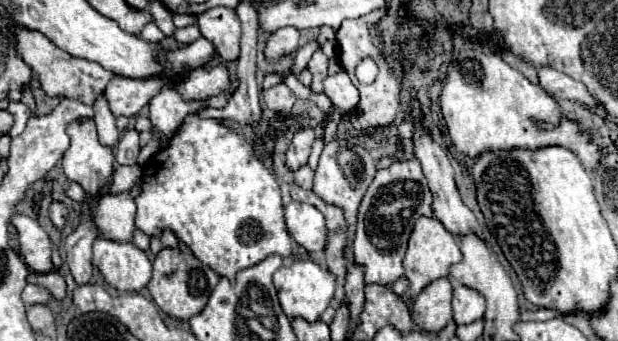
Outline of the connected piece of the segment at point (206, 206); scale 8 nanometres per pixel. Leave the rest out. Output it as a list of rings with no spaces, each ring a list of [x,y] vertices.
[[[190,115],[178,127],[170,143],[146,161],[142,171],[144,185],[140,197],[136,197],[136,227],[146,235],[160,235],[162,223],[166,223],[166,227],[170,227],[176,237],[190,247],[196,259],[230,281],[234,281],[234,275],[240,269],[256,265],[268,255],[280,255],[282,259],[292,255],[292,239],[284,225],[280,185],[264,163],[254,157],[244,135],[234,129],[228,129],[214,119]]]

